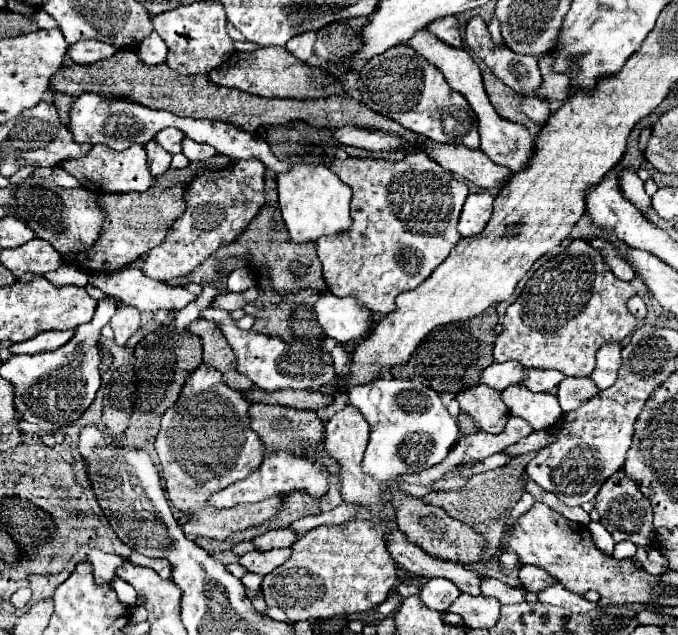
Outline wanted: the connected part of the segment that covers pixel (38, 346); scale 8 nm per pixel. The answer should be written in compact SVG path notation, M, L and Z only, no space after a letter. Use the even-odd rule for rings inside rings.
M68 329L68 331L44 331L40 333L38 337L26 341L26 343L16 343L16 345L10 345L10 353L40 353L40 351L54 351L62 345L66 345L70 339L74 337L74 329Z

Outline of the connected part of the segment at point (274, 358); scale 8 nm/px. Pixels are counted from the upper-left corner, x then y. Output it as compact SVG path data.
M206 307L200 311L200 317L216 323L228 343L234 347L234 353L238 357L238 371L254 381L256 387L264 391L278 391L278 389L320 389L328 383L334 383L336 373L332 365L330 351L324 351L324 347L308 347L304 343L284 343L278 337L270 337L258 331L242 331L236 327L234 319L224 309Z

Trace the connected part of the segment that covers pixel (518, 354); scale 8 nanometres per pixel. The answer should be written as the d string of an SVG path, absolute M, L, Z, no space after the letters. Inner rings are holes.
M572 239L572 243L560 255L548 259L536 269L518 299L508 305L502 321L504 331L494 343L494 359L496 363L516 361L522 367L556 369L564 375L590 375L596 367L596 349L610 341L622 341L632 329L638 327L640 321L626 307L626 301L634 295L636 289L630 283L616 279L602 255L598 255L588 241Z

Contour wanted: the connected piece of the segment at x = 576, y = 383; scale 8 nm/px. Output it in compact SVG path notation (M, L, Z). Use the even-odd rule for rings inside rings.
M564 377L558 385L558 401L564 413L578 409L584 401L596 397L600 389L590 377Z

